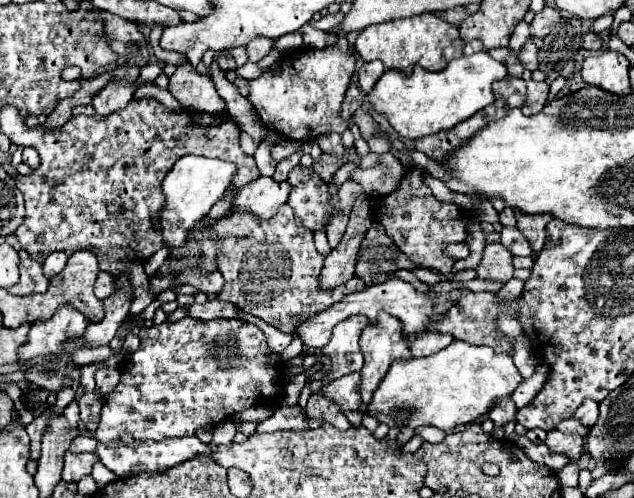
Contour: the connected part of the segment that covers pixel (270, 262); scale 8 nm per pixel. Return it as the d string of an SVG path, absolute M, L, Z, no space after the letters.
M283 204L269 220L233 210L229 216L219 218L213 226L209 226L205 234L213 234L221 246L217 270L223 274L225 286L217 298L233 302L241 310L263 318L269 326L285 334L295 334L297 326L313 318L313 314L319 314L327 310L327 306L343 300L347 294L361 292L365 288L361 278L351 278L333 290L319 286L319 274L325 256L317 252L313 244L313 232L297 224L289 204Z

